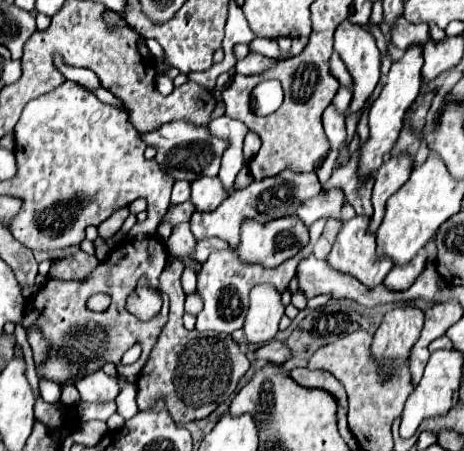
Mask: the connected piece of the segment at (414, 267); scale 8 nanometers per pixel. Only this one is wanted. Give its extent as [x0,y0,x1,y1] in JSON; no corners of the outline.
[383,249,427,291]

